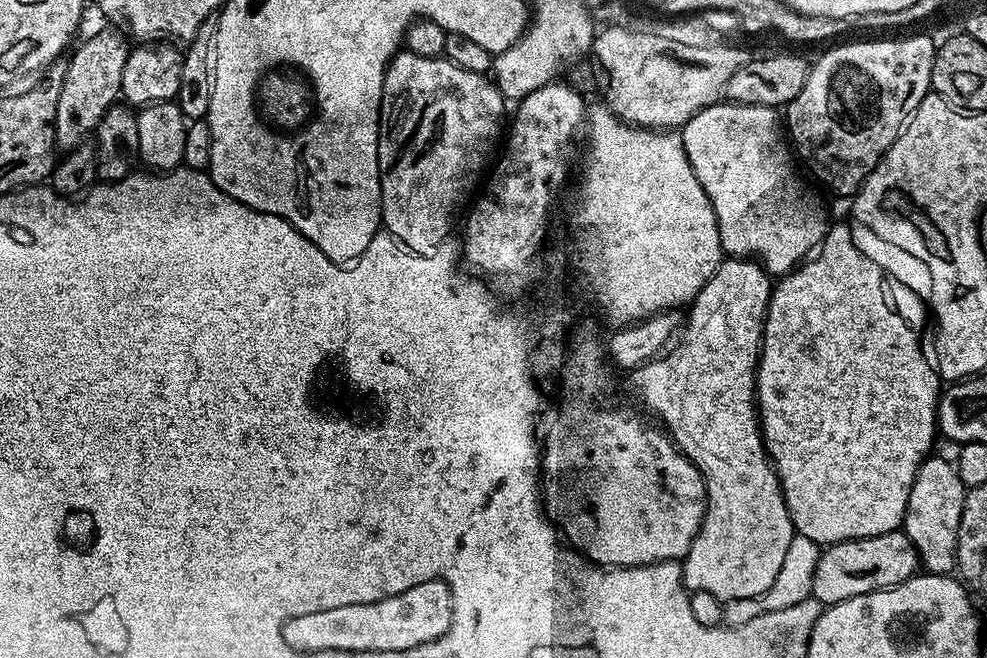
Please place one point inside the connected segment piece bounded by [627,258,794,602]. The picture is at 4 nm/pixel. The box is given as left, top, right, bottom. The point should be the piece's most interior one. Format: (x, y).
(703, 388)

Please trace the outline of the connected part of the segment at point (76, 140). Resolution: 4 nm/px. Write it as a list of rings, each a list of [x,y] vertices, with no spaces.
[[[112,31],[116,32],[94,33],[89,40],[82,41],[80,45],[77,43],[76,53],[67,57],[66,78],[62,82],[62,94],[58,94],[58,110],[54,114],[56,147],[61,153],[67,154],[85,143],[95,133],[106,110],[121,99],[122,70],[126,67],[130,44],[123,31]]]

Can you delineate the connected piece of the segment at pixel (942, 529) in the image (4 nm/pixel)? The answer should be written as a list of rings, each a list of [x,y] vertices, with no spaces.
[[[929,455],[920,463],[918,474],[910,486],[902,530],[910,542],[914,542],[914,550],[920,556],[923,571],[933,576],[947,576],[956,568],[958,526],[962,522],[966,489],[962,478],[956,473],[955,463],[936,455]]]

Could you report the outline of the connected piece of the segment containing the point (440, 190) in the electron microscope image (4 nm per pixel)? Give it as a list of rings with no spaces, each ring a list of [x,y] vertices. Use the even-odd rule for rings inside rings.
[[[401,50],[392,57],[384,75],[380,103],[380,215],[388,235],[396,237],[409,252],[431,253],[439,249],[436,247],[447,238],[456,211],[464,203],[467,205],[477,191],[501,143],[500,127],[506,124],[504,106],[506,99],[487,75],[479,76],[470,70],[462,70],[438,56],[422,58],[422,54],[407,50]]]

